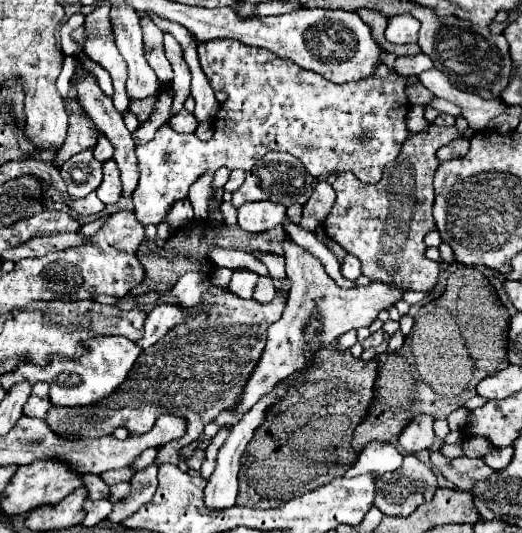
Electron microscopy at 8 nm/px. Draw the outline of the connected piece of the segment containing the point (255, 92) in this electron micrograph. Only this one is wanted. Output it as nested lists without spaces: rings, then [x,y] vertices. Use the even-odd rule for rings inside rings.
[[[229,38],[201,42],[199,60],[213,90],[223,90],[229,94],[229,98],[221,104],[215,116],[215,136],[209,142],[199,140],[195,134],[179,134],[171,130],[171,126],[163,124],[153,140],[137,146],[139,186],[135,188],[133,202],[137,220],[145,226],[163,222],[167,208],[175,200],[185,198],[191,184],[205,170],[227,166],[229,170],[241,168],[247,172],[267,152],[293,154],[315,178],[327,172],[353,172],[363,182],[379,182],[385,166],[397,158],[401,144],[409,136],[405,126],[405,116],[409,110],[405,78],[391,72],[385,64],[379,64],[375,74],[359,82],[333,84],[311,70],[303,70],[293,62],[285,62],[283,58],[275,58],[275,54],[267,54],[265,49],[239,44],[239,41]]]

